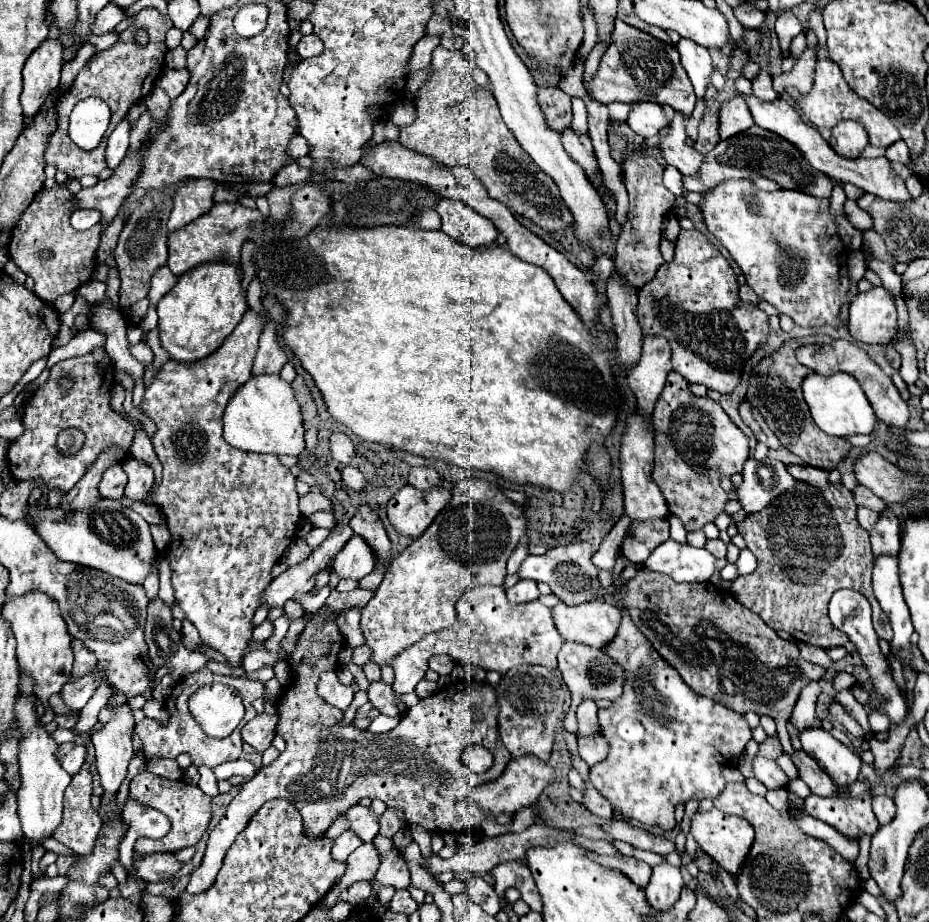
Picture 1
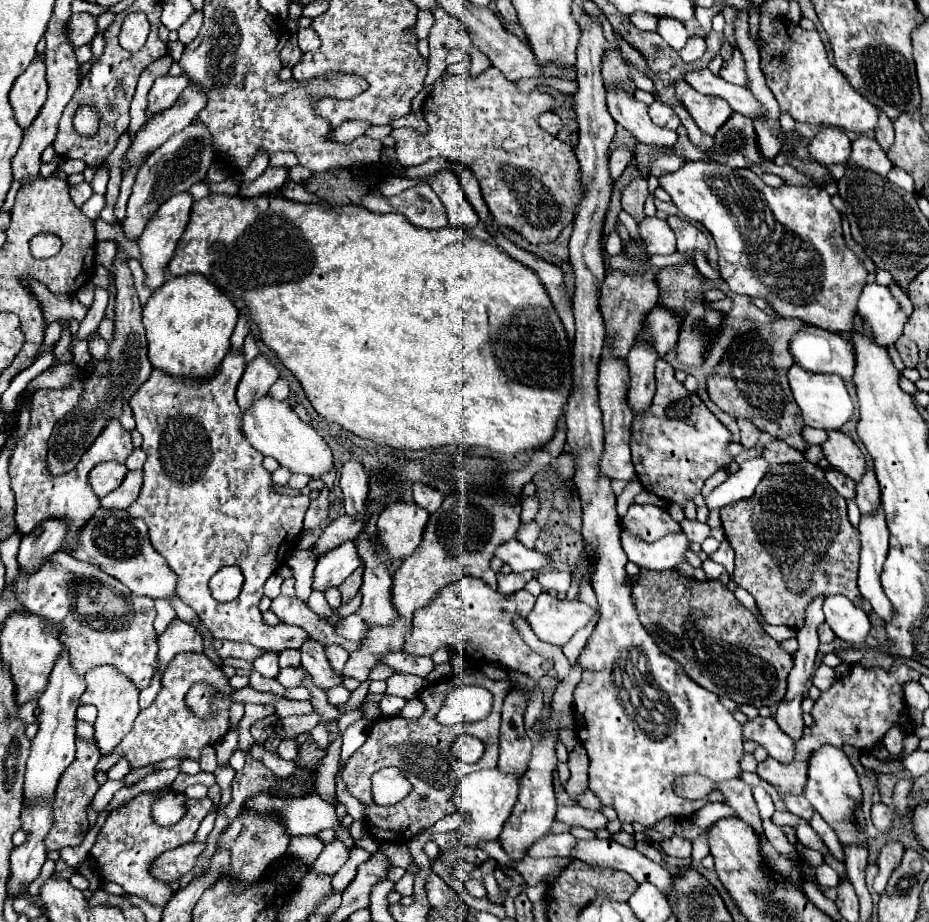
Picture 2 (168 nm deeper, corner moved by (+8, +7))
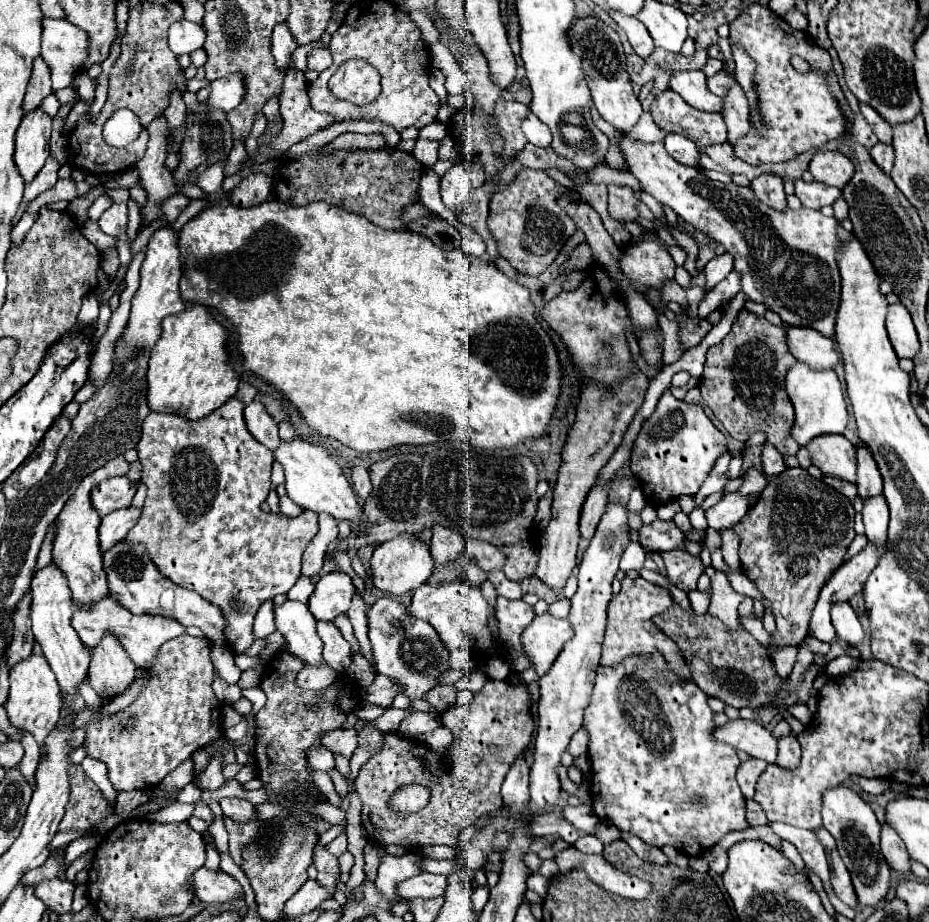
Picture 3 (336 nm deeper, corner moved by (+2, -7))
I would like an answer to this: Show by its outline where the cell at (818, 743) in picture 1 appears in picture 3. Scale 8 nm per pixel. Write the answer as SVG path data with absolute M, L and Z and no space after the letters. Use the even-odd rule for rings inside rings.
M842 786L826 790L822 820L824 820L824 828L834 836L838 844L838 852L852 876L852 886L854 892L858 894L858 904L876 906L880 900L886 898L890 890L890 866L886 864L880 852L882 824L876 820L870 806L856 792Z

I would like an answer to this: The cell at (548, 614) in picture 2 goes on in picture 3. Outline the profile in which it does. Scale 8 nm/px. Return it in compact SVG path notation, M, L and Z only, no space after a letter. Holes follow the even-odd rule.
M548 614L538 616L522 632L522 650L528 654L538 676L544 676L558 658L562 646L574 636L568 620L558 620Z

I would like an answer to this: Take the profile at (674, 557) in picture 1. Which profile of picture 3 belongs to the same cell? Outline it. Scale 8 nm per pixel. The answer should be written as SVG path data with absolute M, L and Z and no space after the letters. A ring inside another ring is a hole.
M632 542L624 554L622 554L622 560L620 560L620 570L640 570L642 564L646 560L646 550L640 546L640 542Z

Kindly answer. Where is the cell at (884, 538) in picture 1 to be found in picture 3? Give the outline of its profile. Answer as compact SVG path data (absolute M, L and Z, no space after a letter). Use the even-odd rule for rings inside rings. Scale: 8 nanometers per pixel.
M858 446L856 448L856 458L858 458L858 472L856 472L856 486L858 486L858 494L866 500L870 496L878 496L882 494L882 476L880 470L874 462L874 456L870 454L870 450L866 450L866 446Z

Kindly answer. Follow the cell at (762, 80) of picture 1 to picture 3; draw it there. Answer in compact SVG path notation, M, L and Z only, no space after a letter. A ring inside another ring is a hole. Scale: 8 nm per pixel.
M720 70L720 72L718 72L718 74L714 74L712 78L708 78L710 92L714 92L714 94L718 94L718 96L724 96L724 94L728 92L730 84L732 84L732 78L730 78L724 70Z

